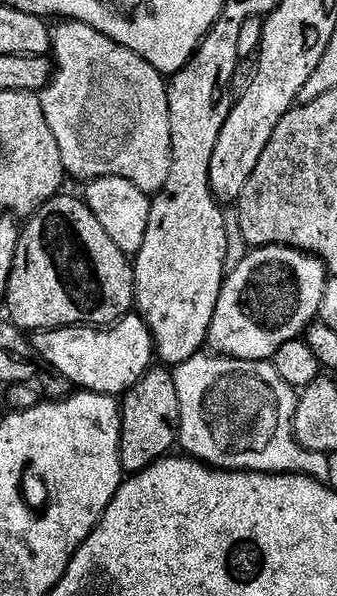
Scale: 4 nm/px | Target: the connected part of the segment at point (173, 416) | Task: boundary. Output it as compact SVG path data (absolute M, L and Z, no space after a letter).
M162 366L151 367L136 386L120 400L122 406L122 437L120 438L120 462L123 473L142 472L156 461L175 451L180 426L180 394L176 394L173 371Z

